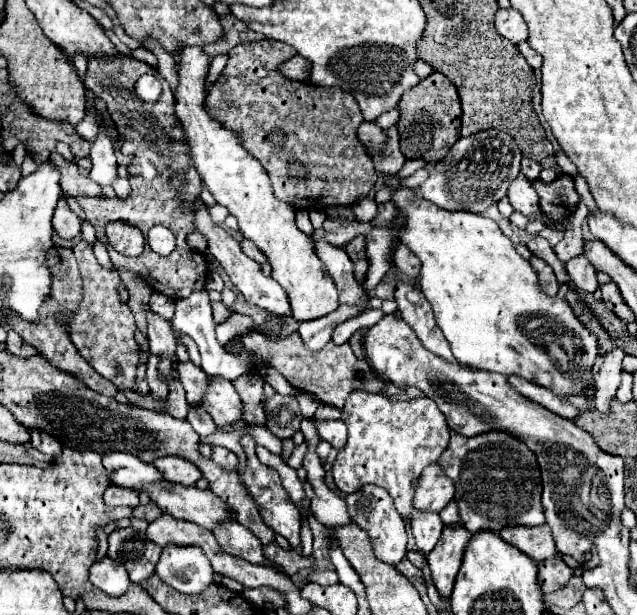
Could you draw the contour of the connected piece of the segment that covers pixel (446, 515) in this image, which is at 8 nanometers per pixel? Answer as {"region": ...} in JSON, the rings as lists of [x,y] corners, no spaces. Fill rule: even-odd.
{"region":[[[450,502],[450,504],[440,512],[440,518],[444,520],[444,524],[460,524],[460,516],[458,516],[456,502]]]}

